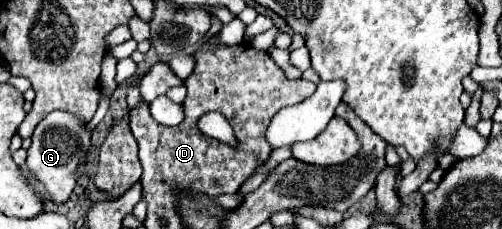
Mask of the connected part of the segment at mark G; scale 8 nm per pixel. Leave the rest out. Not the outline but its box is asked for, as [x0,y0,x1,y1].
[28,112,90,204]

